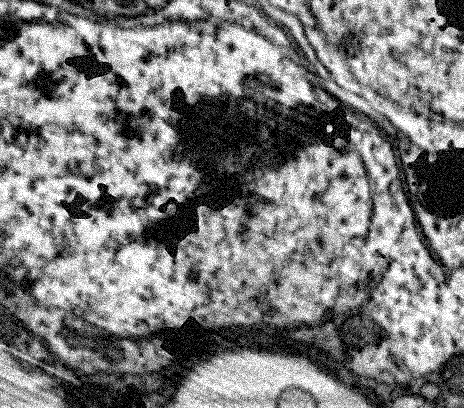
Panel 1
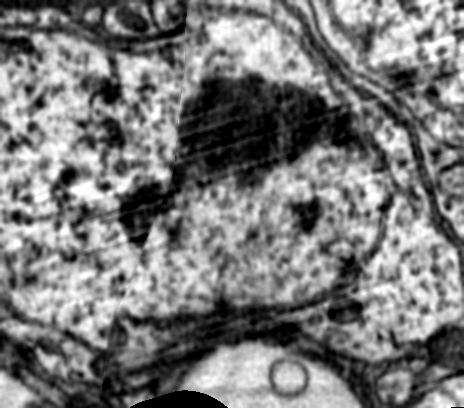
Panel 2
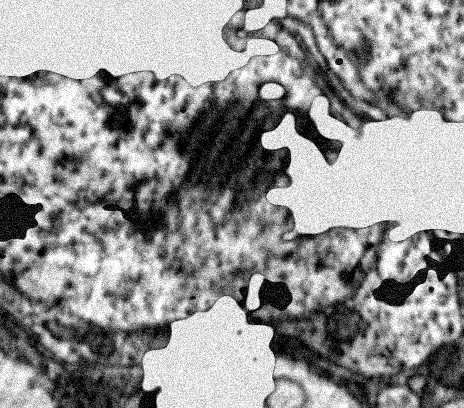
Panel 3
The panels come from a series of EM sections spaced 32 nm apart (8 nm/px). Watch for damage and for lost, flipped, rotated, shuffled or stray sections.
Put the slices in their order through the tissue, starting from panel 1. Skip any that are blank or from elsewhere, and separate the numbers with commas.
1, 3, 2

